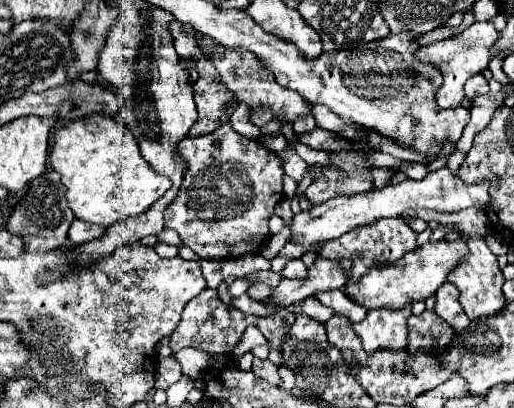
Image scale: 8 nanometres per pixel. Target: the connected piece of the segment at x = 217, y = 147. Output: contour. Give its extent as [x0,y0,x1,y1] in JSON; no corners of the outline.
[165,123,283,259]

